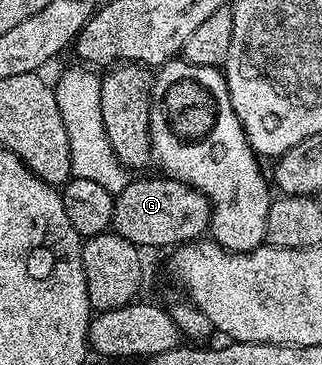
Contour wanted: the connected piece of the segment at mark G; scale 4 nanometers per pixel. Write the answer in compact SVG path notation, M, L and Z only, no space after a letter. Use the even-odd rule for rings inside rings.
M134 178L114 196L112 230L141 249L170 248L186 241L198 240L212 222L212 205L201 192L173 178L162 178Z

